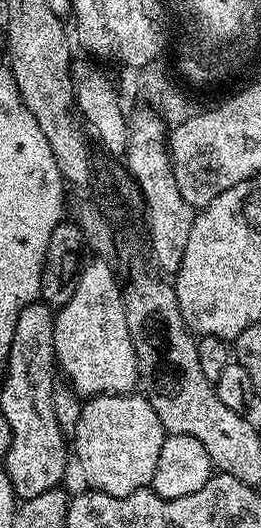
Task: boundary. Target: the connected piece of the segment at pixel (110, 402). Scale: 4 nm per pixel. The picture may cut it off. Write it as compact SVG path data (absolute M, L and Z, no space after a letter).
M144 394L95 396L81 405L78 426L71 435L71 448L90 489L112 496L130 496L135 490L152 485L166 435L159 414L155 414Z

